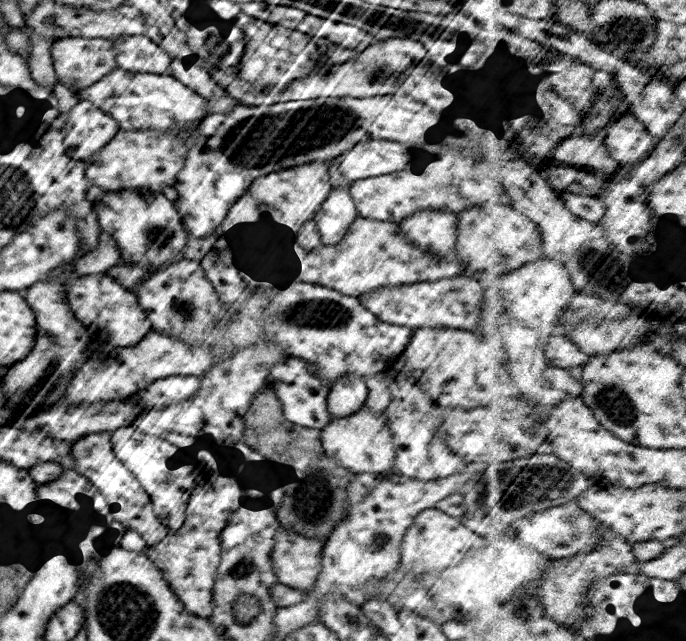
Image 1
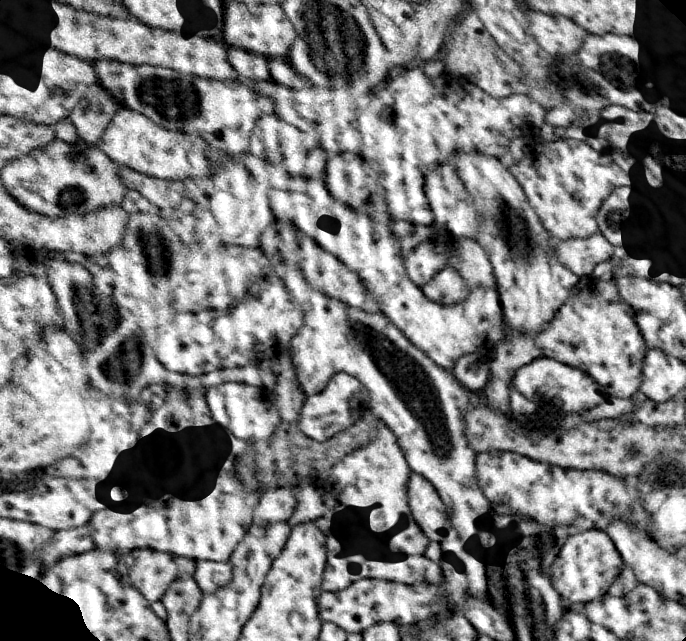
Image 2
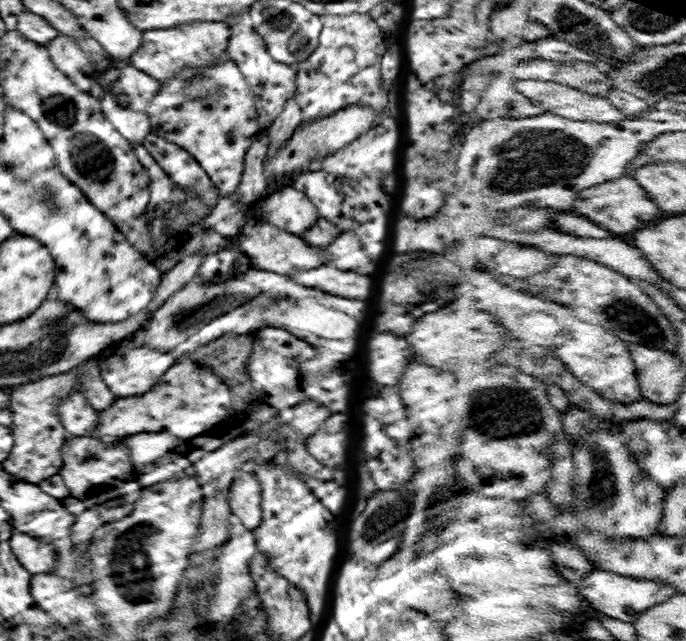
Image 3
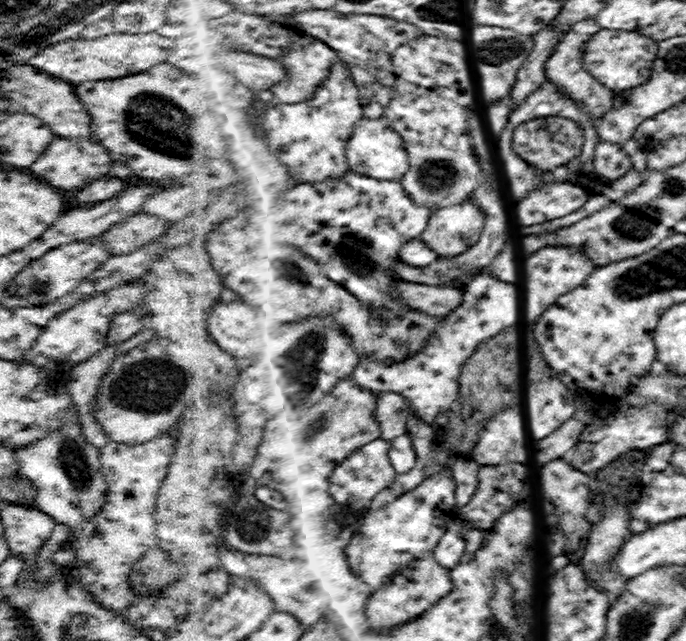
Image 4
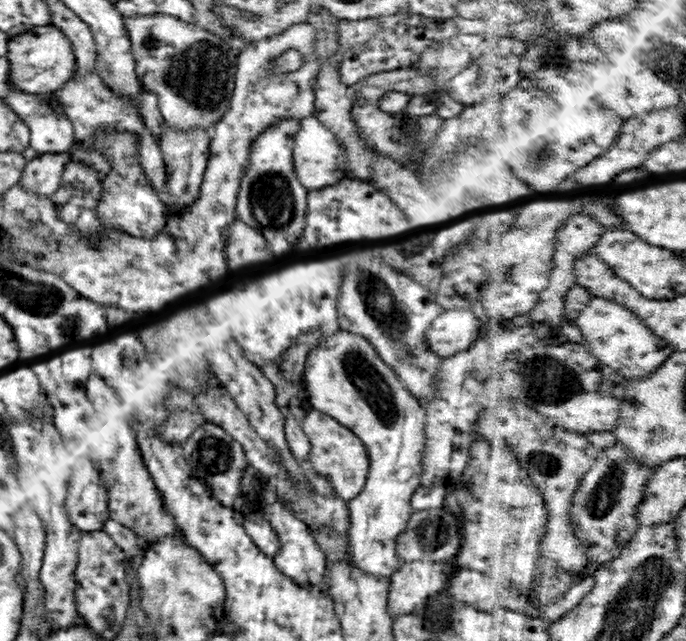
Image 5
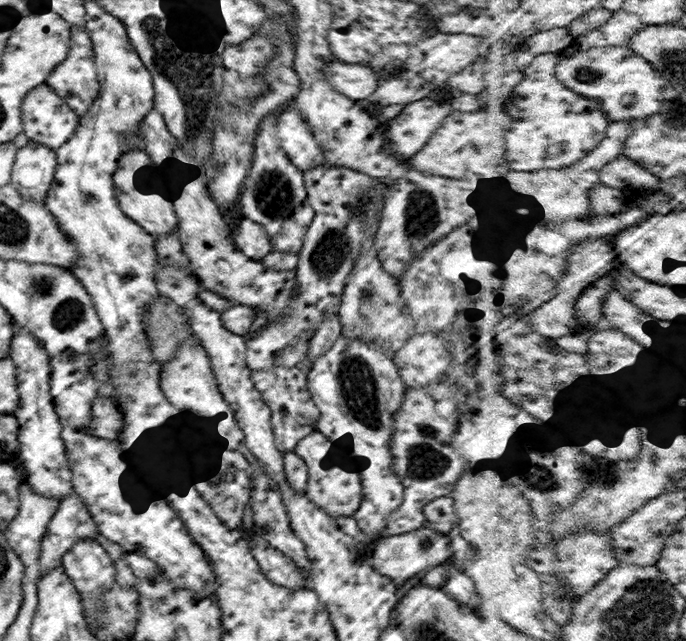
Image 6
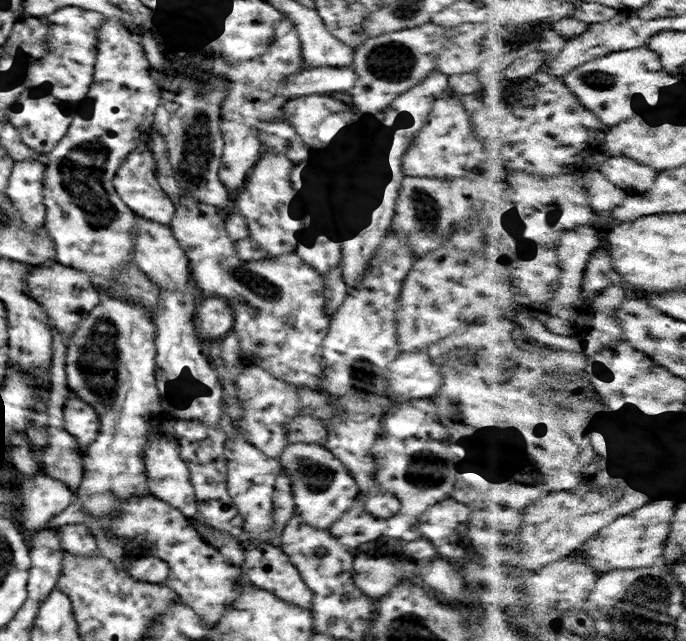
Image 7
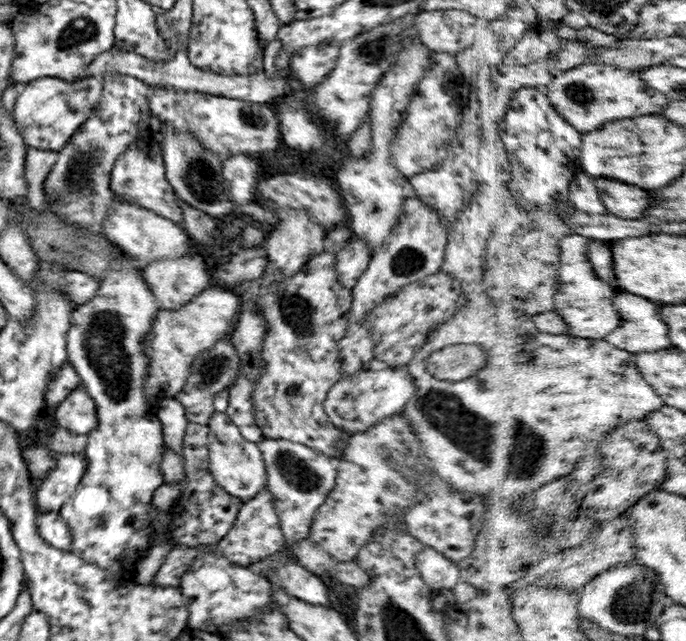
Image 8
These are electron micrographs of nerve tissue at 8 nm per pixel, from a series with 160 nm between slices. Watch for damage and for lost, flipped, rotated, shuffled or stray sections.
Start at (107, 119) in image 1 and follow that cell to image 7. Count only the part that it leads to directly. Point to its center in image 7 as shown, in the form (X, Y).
(25, 188)

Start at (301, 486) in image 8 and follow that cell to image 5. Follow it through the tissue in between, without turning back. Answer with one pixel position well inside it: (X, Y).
(336, 452)

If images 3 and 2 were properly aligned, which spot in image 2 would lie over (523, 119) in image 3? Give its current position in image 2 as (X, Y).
(377, 36)

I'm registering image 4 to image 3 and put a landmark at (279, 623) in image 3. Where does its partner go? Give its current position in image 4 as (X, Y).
(411, 638)

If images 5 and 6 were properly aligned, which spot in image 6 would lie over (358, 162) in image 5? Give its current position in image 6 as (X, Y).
(357, 146)

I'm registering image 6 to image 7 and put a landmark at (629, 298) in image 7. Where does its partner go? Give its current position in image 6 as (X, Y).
(636, 302)

